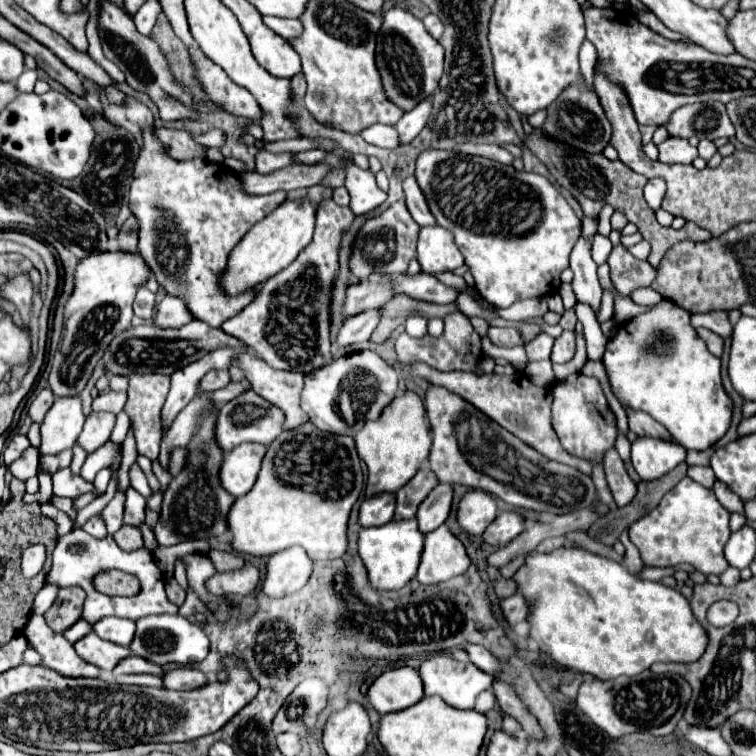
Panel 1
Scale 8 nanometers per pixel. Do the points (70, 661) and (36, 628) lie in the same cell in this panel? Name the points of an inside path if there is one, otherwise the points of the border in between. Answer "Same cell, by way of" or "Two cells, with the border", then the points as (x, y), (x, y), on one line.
Same cell, by way of (53, 647)

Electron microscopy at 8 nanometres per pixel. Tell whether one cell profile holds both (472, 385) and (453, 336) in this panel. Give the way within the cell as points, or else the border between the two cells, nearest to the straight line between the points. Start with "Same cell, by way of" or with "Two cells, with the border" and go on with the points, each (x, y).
Two cells, with the border (399, 366), (403, 363), (425, 362), (428, 366), (442, 372), (466, 371), (473, 372), (478, 376), (485, 374)

